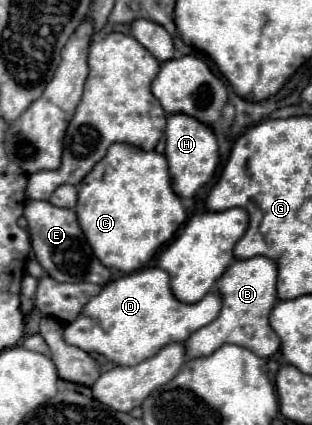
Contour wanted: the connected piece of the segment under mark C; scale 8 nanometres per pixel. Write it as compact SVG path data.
M113 144L109 154L119 160L111 166L109 158L103 158L83 178L78 185L75 212L99 262L107 268L129 274L143 268L153 258L157 248L165 244L187 220L187 214L181 208L181 200L171 190L165 156L137 150L129 144Z

